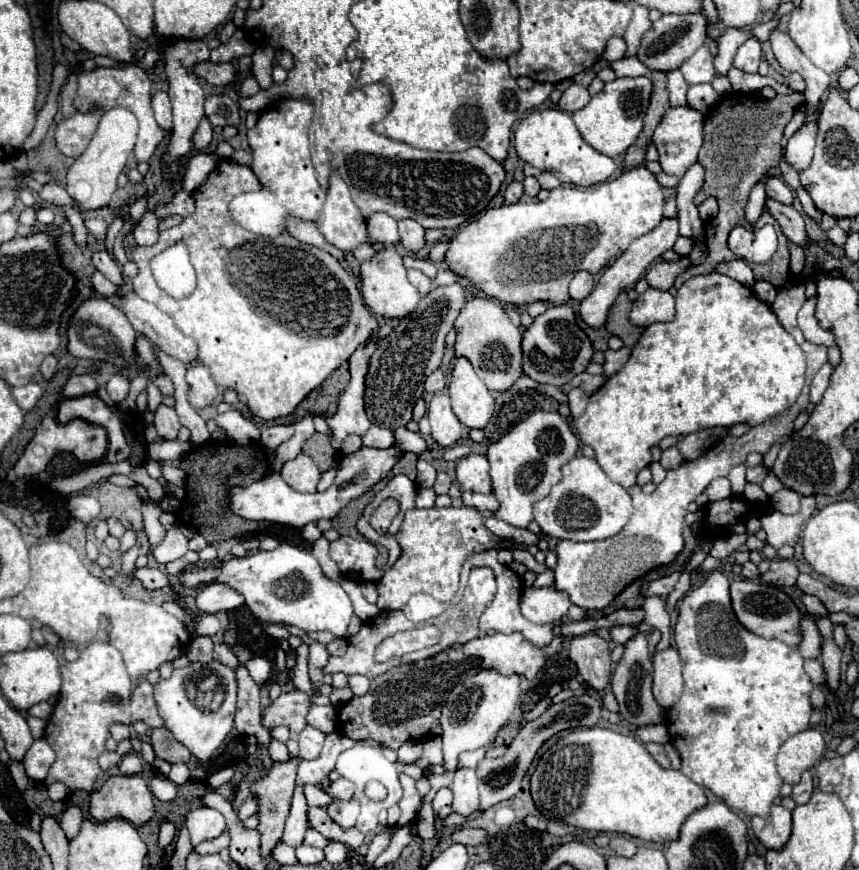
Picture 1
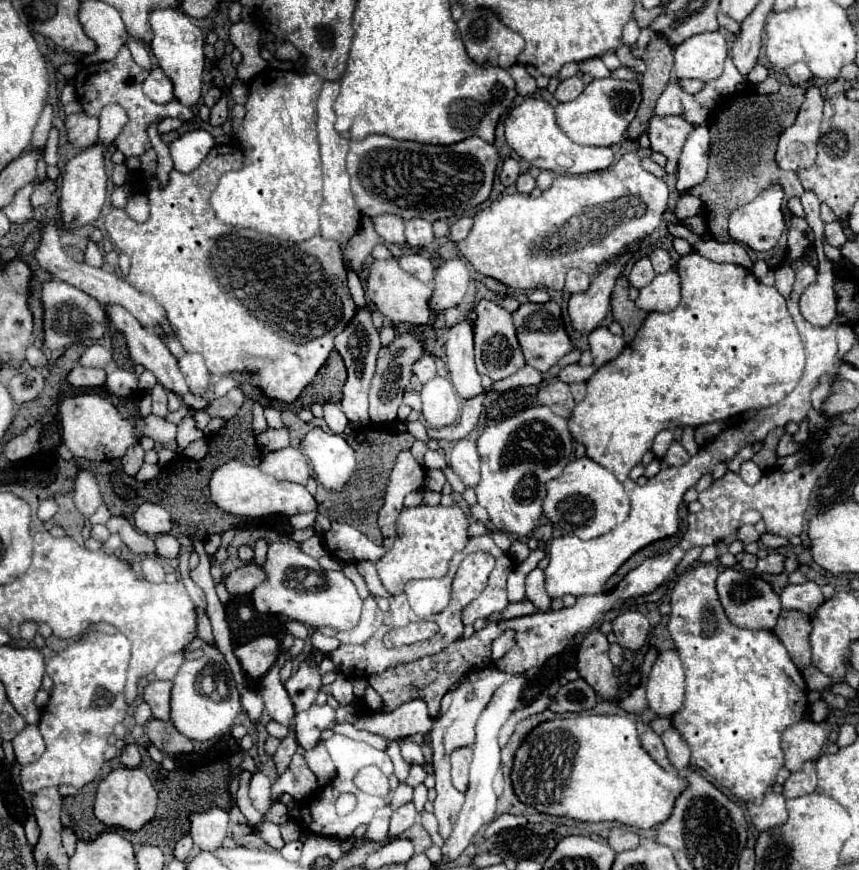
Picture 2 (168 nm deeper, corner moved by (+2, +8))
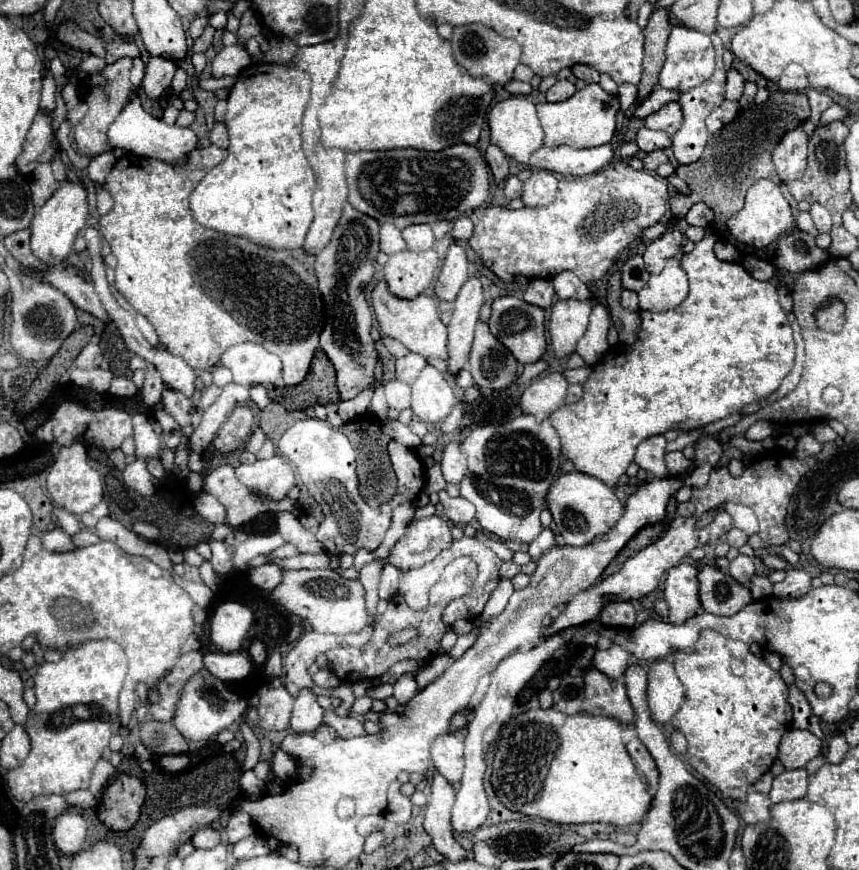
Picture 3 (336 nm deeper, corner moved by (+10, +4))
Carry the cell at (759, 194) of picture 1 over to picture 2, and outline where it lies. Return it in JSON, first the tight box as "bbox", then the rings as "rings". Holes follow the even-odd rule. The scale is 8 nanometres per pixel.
{"bbox":[777,88,823,172],"rings":[[[809,88],[795,124],[789,126],[779,138],[777,164],[783,170],[797,172],[809,168],[815,162],[817,156],[815,146],[819,140],[821,116],[823,116],[823,100],[819,88]]]}

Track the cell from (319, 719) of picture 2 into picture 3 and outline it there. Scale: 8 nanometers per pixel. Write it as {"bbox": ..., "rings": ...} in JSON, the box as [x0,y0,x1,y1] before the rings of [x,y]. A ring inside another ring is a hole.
{"bbox":[289,690,323,734],"rings":[[[301,690],[299,696],[295,698],[289,728],[295,734],[309,734],[321,726],[321,720],[323,720],[323,708],[317,704],[315,694],[311,694],[309,690]]]}

